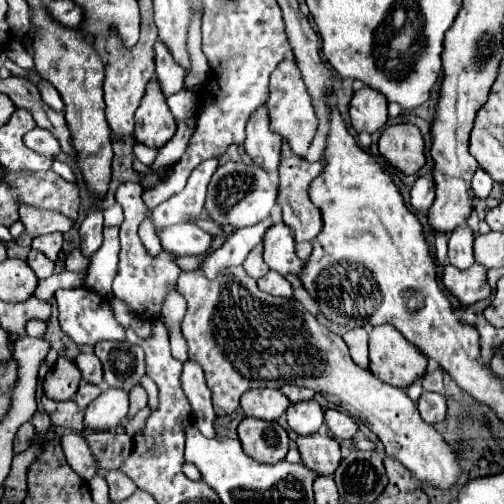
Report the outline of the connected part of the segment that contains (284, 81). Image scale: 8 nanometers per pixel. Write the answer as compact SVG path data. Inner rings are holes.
M288 59L282 61L276 67L276 71L270 75L270 87L268 89L270 89L270 97L266 101L266 107L268 107L268 117L270 117L270 131L278 133L282 139L286 139L294 155L304 157L308 147L310 147L310 141L316 133L318 119L314 115L310 95L306 91L306 85L302 81L302 75L300 75L296 63L288 61Z

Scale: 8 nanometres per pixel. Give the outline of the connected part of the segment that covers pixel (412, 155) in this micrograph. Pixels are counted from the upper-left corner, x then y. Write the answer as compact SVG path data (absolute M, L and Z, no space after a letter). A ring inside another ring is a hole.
M390 125L382 131L378 141L380 155L404 175L416 173L424 163L424 141L414 125Z

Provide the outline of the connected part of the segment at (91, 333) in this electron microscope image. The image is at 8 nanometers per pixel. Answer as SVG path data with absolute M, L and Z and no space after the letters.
M86 287L58 289L54 299L56 299L56 307L58 307L60 327L78 347L80 345L96 345L98 341L122 341L124 339L124 329L112 317L110 303L104 297L96 295L94 291L88 291Z

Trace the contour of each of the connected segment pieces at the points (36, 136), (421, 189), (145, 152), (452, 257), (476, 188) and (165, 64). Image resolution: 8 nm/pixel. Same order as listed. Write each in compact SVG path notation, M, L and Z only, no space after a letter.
M34 127L32 131L28 131L28 135L24 135L24 143L36 151L38 155L46 155L46 157L56 157L62 153L60 141L56 141L52 137L50 131L44 131L40 127Z
M418 177L410 191L410 205L416 211L428 211L434 201L434 183L430 177Z
M140 143L134 145L134 153L138 155L138 159L140 159L144 165L150 165L150 163L154 161L154 157L156 157L156 149L150 149L150 147L140 145Z
M468 225L458 227L450 235L450 241L448 241L448 261L450 261L452 267L464 271L464 269L470 269L474 265L472 243L474 243L474 235L472 235Z
M476 169L476 173L474 173L474 179L472 179L472 191L474 191L474 195L476 197L488 197L488 193L490 193L490 189L492 189L492 177L484 171L484 169Z
M162 41L154 45L154 53L156 53L156 79L162 87L162 93L166 97L178 93L184 87L186 69L170 55L170 49Z

